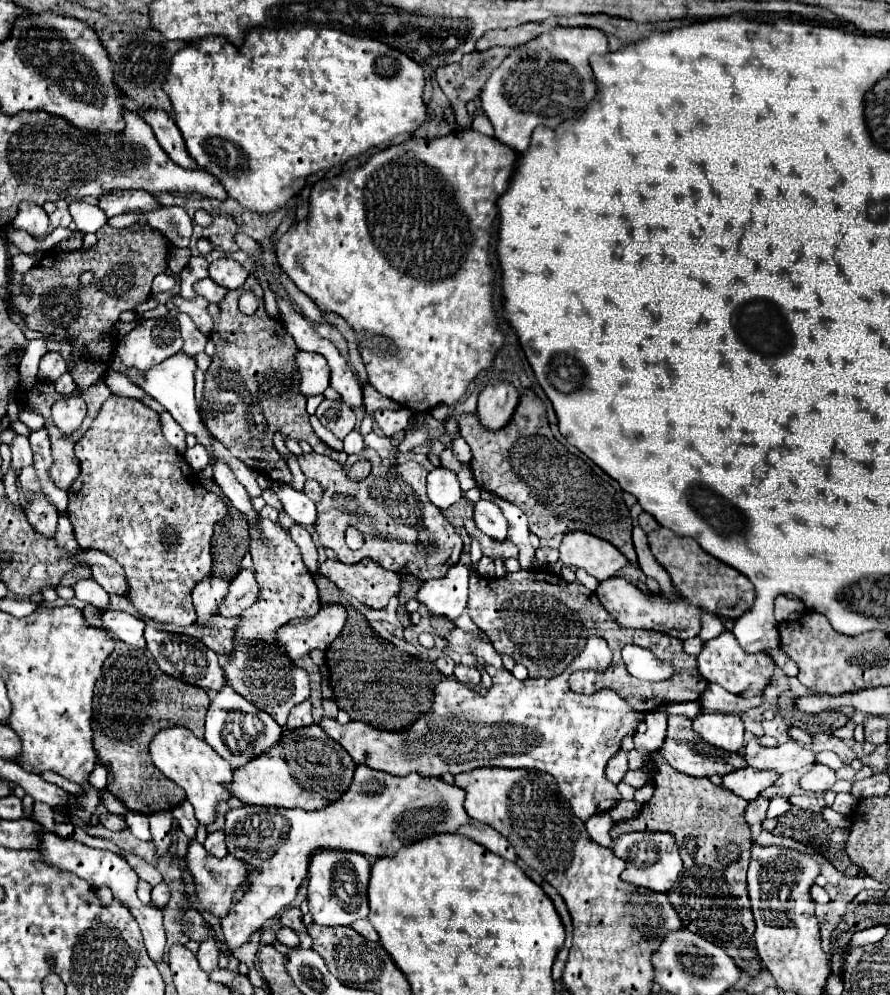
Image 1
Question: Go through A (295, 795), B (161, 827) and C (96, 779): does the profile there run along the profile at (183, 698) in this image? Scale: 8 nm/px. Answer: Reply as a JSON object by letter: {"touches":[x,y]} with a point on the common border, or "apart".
{"A":"apart","B":{"touches":[159,810]},"C":{"touches":[106,772]}}

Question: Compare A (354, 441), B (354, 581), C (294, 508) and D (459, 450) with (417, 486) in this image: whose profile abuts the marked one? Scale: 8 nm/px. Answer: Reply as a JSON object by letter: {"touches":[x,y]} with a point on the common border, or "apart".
{"A":{"touches":[357,453]},"B":{"touches":[372,560]},"C":{"touches":[317,514]},"D":"apart"}

